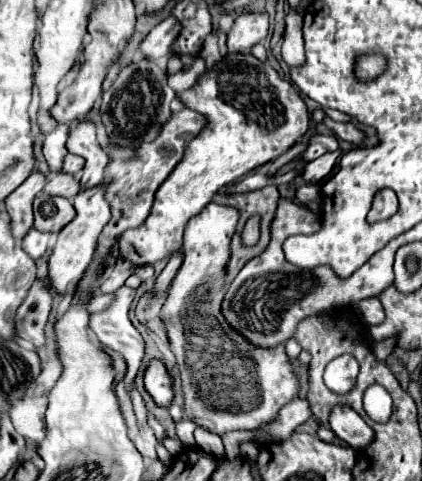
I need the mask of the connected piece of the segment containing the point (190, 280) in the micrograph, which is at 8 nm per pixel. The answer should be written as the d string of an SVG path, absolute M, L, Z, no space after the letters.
M210 203L184 231L184 263L178 269L160 319L166 323L170 349L176 355L184 389L184 413L202 429L224 435L228 431L256 431L272 423L278 411L290 403L300 381L284 345L272 349L254 347L244 335L228 325L222 315L226 295L226 265L230 241L240 219L238 207Z

